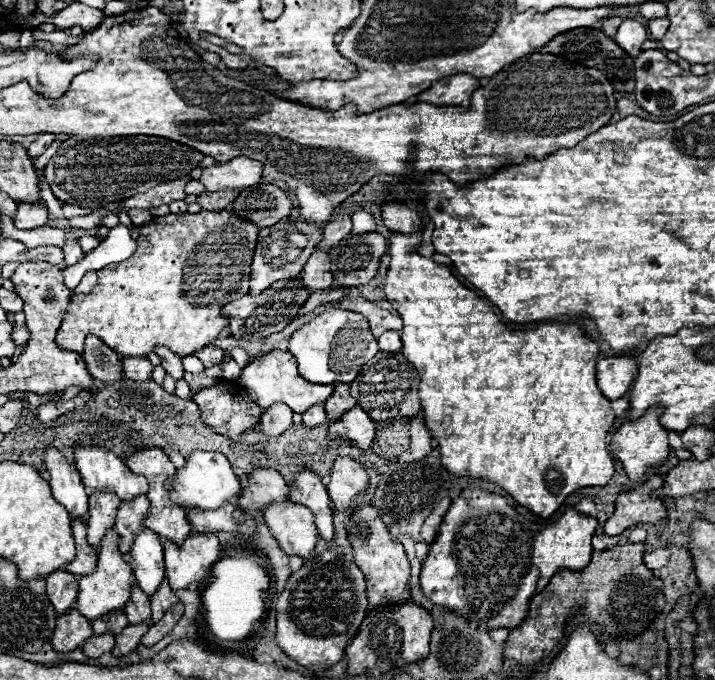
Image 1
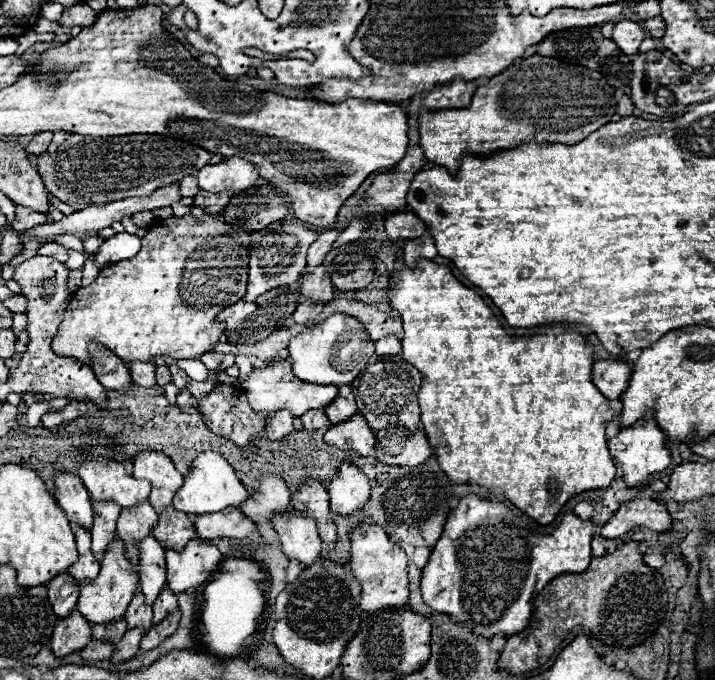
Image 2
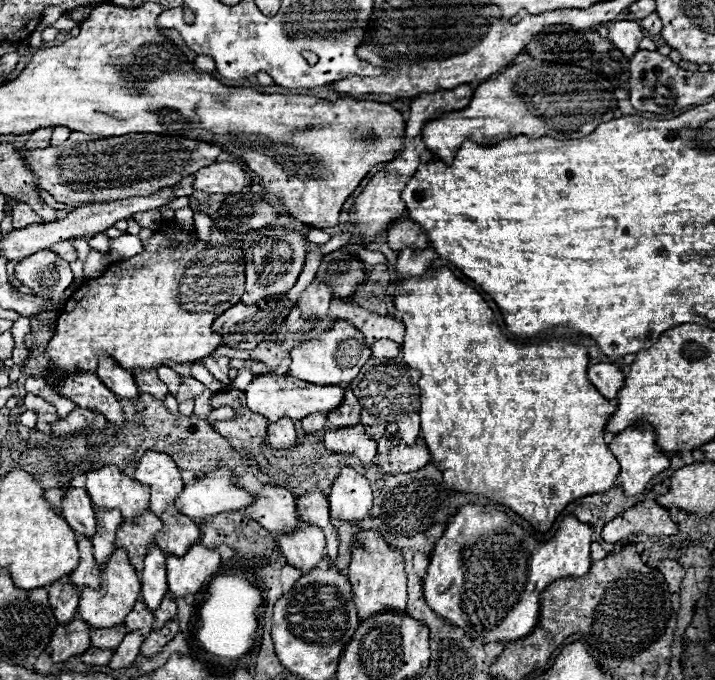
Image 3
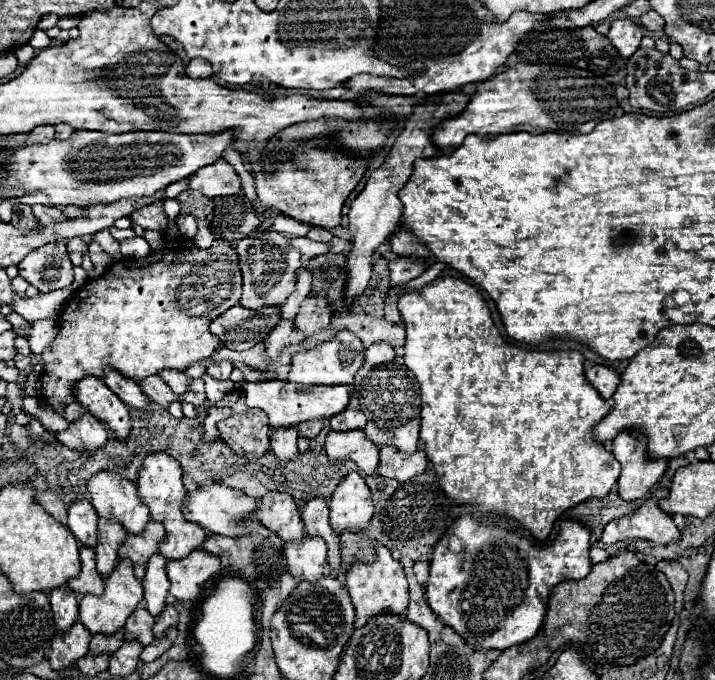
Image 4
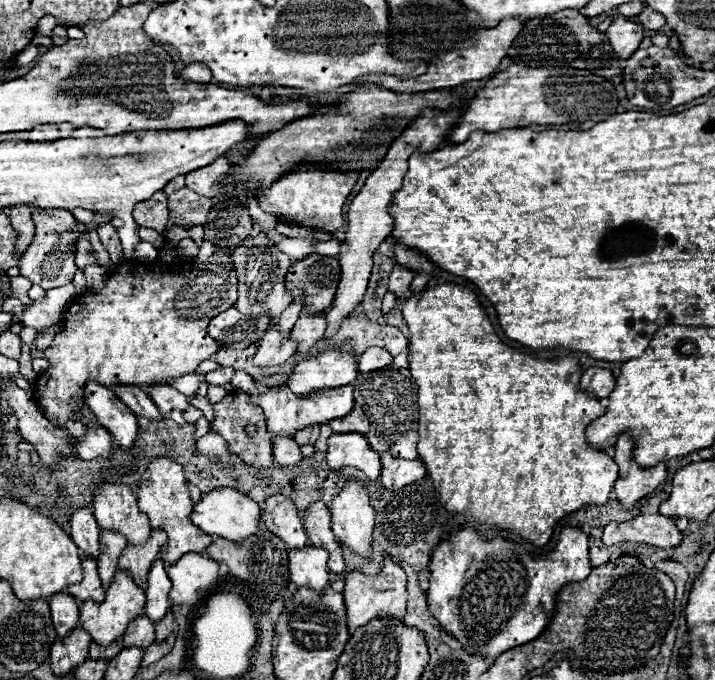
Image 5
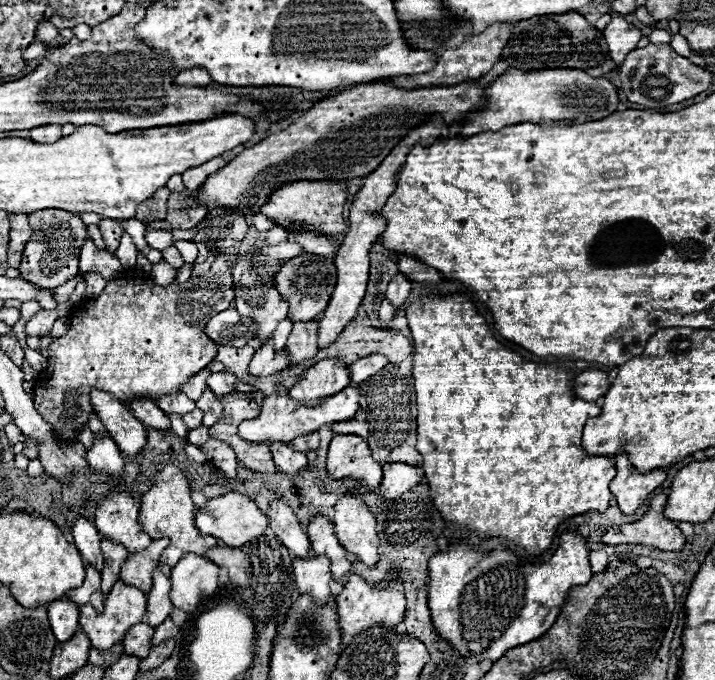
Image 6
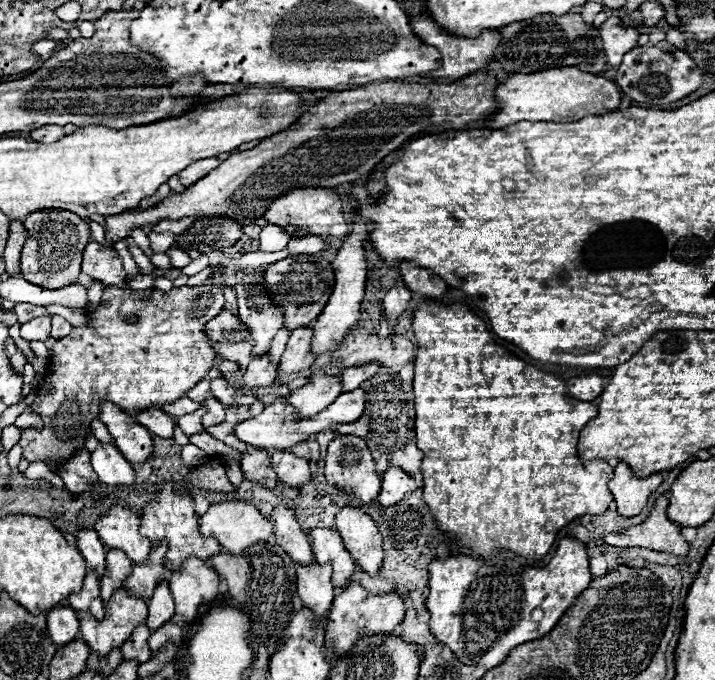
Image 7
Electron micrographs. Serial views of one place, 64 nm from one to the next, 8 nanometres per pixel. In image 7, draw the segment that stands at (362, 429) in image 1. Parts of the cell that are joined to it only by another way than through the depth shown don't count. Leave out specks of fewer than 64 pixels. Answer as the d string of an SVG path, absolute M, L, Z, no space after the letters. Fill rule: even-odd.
M338 436L330 442L324 474L330 484L350 492L362 504L372 502L380 492L382 476L376 472L366 442L358 436ZM348 452L356 452L360 460L346 464L344 458Z

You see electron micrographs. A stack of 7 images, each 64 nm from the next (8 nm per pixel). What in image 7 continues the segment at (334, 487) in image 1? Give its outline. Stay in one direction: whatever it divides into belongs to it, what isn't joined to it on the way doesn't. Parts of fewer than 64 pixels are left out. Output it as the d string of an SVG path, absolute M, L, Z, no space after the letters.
M342 506L336 514L334 528L342 536L342 542L354 562L368 574L376 574L384 560L382 536L376 522L360 506Z

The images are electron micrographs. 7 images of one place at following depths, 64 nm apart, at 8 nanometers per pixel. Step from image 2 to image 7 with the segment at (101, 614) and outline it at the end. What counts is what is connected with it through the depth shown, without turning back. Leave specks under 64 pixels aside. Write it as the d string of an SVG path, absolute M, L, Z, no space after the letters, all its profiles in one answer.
M118 588L106 604L104 620L96 620L90 612L82 612L80 634L96 654L108 654L112 648L122 646L132 630L144 624L148 606L142 598L132 596L126 588Z

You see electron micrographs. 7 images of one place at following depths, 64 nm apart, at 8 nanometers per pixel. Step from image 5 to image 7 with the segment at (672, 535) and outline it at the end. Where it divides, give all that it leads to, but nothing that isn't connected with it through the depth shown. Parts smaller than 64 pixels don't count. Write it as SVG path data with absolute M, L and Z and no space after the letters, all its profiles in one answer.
M658 496L650 516L644 522L636 526L628 526L616 534L606 534L604 542L618 548L640 546L640 548L684 556L688 552L688 542L682 538L680 528L666 518L666 508L668 508L668 498Z

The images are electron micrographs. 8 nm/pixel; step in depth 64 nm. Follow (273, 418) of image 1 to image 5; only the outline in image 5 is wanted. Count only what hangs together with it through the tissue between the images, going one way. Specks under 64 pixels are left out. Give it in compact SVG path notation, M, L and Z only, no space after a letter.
M274 436L272 452L274 452L274 460L282 466L296 466L302 460L300 446L294 442L294 436Z

